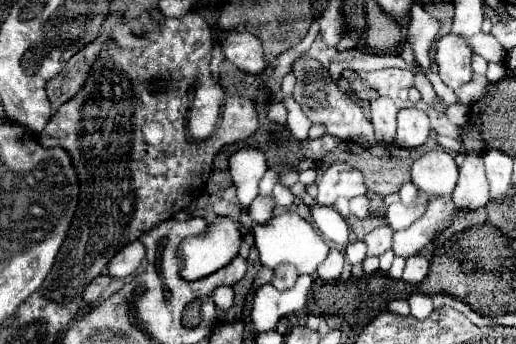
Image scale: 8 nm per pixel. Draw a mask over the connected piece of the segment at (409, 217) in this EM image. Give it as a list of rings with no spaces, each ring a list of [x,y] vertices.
[[[419,192],[419,202],[415,206],[411,206],[411,208],[409,206],[403,206],[399,202],[391,204],[389,210],[387,210],[387,216],[385,216],[389,228],[391,230],[403,230],[403,228],[411,226],[425,212],[427,202],[429,202],[429,196],[423,194],[423,192]]]

